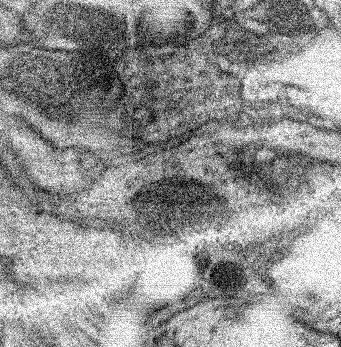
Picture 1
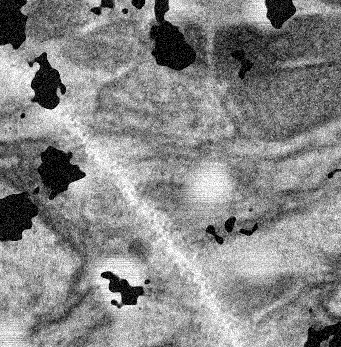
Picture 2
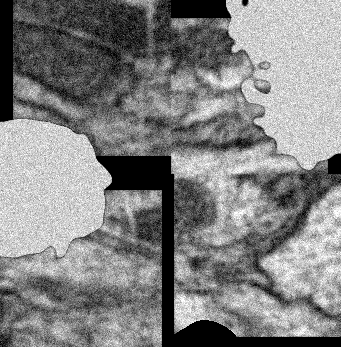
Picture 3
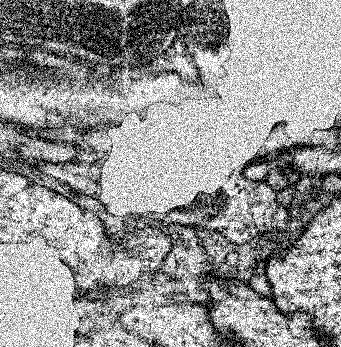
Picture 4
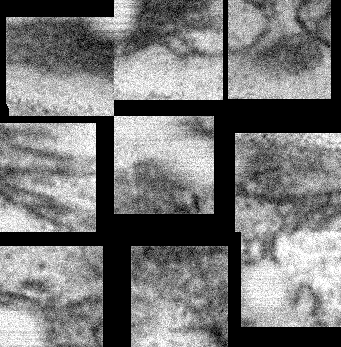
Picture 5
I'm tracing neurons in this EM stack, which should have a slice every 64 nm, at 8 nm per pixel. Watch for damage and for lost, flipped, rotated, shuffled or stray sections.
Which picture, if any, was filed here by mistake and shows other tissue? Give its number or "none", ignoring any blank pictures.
none

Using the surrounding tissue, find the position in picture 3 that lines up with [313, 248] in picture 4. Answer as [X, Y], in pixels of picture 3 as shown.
[311, 234]

